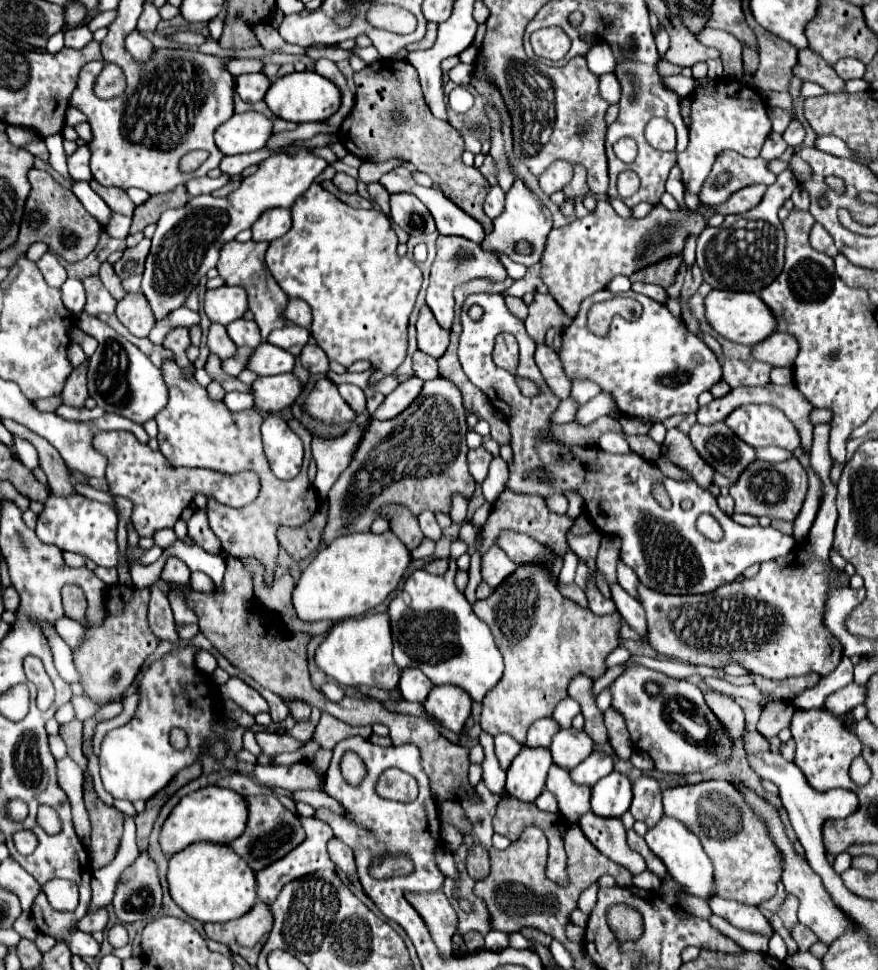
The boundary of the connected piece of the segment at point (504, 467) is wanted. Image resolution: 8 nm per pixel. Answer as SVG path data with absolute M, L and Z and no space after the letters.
M498 456L492 460L490 464L490 470L488 470L488 476L486 480L482 482L482 490L484 490L484 498L492 504L498 494L504 490L504 484L508 480L508 464Z

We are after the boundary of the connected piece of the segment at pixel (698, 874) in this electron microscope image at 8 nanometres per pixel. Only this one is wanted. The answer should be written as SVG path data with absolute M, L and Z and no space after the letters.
M666 814L660 818L660 822L652 828L648 828L646 836L644 836L648 848L660 856L660 860L666 864L668 872L672 874L672 878L692 896L700 896L700 898L708 898L714 894L714 874L712 874L712 862L706 856L706 852L702 850L700 840L696 838L696 834L692 834L682 822L678 822L676 818L668 818Z

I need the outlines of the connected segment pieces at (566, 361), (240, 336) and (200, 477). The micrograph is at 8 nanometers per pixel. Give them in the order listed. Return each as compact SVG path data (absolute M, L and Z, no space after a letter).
M600 290L582 302L572 326L562 334L562 350L558 354L566 374L572 380L590 378L598 382L604 392L610 392L616 398L624 416L664 422L674 414L696 412L696 398L722 380L720 360L702 342L702 338L686 328L686 322L680 316L670 314L666 304L632 290L624 296L638 300L644 306L644 312L636 322L616 318L606 338L598 338L588 330L586 316L590 306L594 302L608 300L610 292Z
M234 320L226 326L228 336L234 340L236 346L250 346L256 348L260 344L260 330L254 320Z
M100 432L94 438L94 448L104 452L108 458L106 478L110 484L110 494L124 496L134 502L132 524L140 536L154 534L160 528L172 528L180 518L182 510L190 506L196 492L216 498L222 504L240 508L252 502L258 496L260 484L254 472L240 472L234 476L204 470L204 468L172 468L160 450L152 450L146 444L140 444L132 432Z

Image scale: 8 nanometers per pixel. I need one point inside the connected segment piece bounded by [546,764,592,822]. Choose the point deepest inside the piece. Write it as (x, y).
(574, 800)

